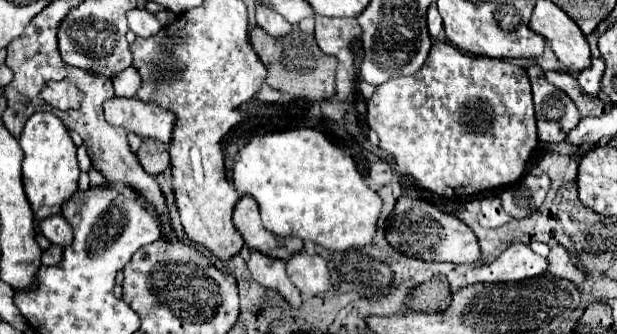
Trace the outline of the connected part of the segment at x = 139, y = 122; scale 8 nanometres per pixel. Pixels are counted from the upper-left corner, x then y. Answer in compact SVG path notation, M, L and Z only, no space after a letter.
M115 96L103 104L103 110L105 110L105 120L111 126L125 128L143 138L155 138L163 144L171 142L175 116L173 112L157 104L141 102L137 98Z

